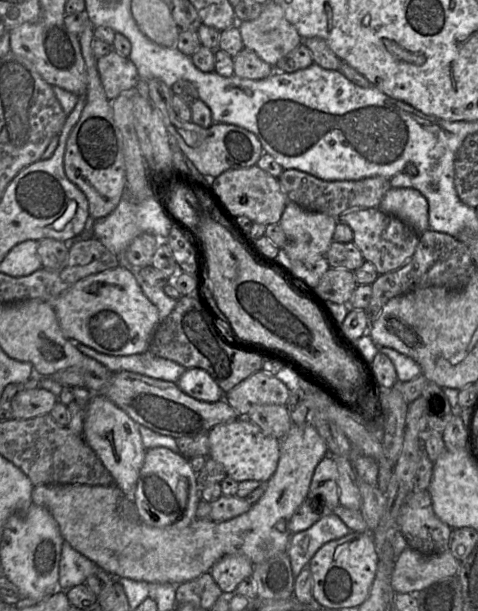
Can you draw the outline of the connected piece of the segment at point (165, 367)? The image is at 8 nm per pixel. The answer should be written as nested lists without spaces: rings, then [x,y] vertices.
[[[81,343],[75,344],[82,354],[100,362],[111,373],[129,371],[142,374],[146,377],[176,383],[180,376],[186,371],[186,369],[178,363],[158,357],[150,351],[128,356],[110,356],[99,353]]]

